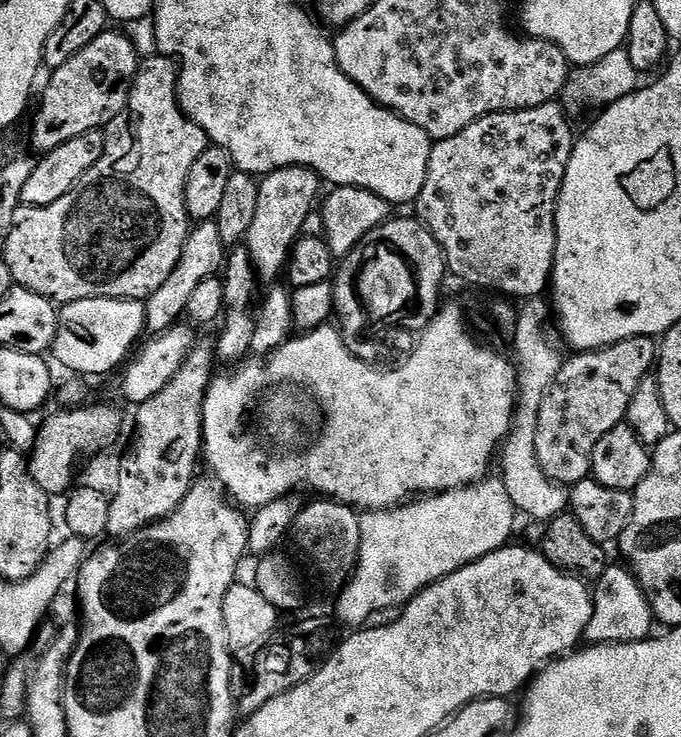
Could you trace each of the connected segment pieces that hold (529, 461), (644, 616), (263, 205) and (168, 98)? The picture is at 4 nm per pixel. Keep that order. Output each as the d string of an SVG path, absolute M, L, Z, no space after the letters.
M533 296L521 304L524 305L521 306L520 313L518 310L514 316L516 337L512 340L512 348L516 351L514 363L518 381L516 416L512 419L512 430L502 446L502 457L499 459L498 468L500 464L499 475L506 486L506 494L510 494L510 502L514 502L517 513L524 515L525 512L526 515L533 516L533 521L547 522L569 511L569 489L546 478L542 466L538 466L538 454L534 450L534 434L538 430L538 410L542 406L544 395L548 393L549 383L554 378L558 378L558 370L562 370L566 352L557 333L553 329L553 333L548 329L548 319L551 321L554 316L549 301L544 296Z
M609 563L602 578L595 581L590 626L586 626L584 631L584 640L589 645L633 644L639 640L649 639L653 635L654 617L650 602L632 569L623 563L620 564Z
M283 168L267 173L260 180L258 210L250 225L246 247L252 256L252 265L261 281L279 281L285 275L292 251L302 236L303 223L317 207L316 195L320 192L320 175L312 168Z
M157 54L147 57L141 63L140 73L132 84L132 93L128 99L128 105L124 108L124 113L120 115L120 119L115 121L114 127L107 133L104 153L100 161L76 183L74 190L70 190L70 194L66 194L66 198L58 198L58 202L50 202L50 206L38 206L37 208L22 206L16 211L14 230L10 230L10 242L6 242L6 246L2 250L2 259L6 262L13 281L19 287L30 290L34 294L42 294L42 298L52 301L57 306L73 304L79 300L93 300L94 298L147 301L148 297L154 294L154 290L158 290L158 286L162 286L162 282L166 282L166 278L170 278L170 274L174 274L190 235L186 184L190 178L190 170L194 170L194 162L198 162L198 158L202 158L204 151L210 147L207 134L180 109L179 82L180 69L177 61L173 60L171 56Z

